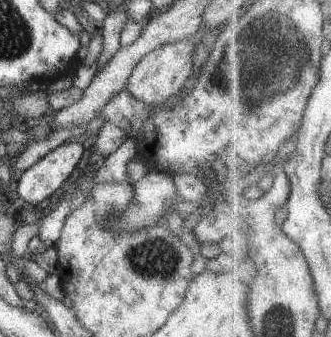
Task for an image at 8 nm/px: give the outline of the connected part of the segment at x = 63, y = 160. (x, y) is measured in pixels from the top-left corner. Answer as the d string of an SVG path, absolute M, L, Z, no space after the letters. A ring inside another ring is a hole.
M72 140L51 150L20 176L16 186L19 198L36 206L52 196L74 172L82 154L84 148L81 143Z

